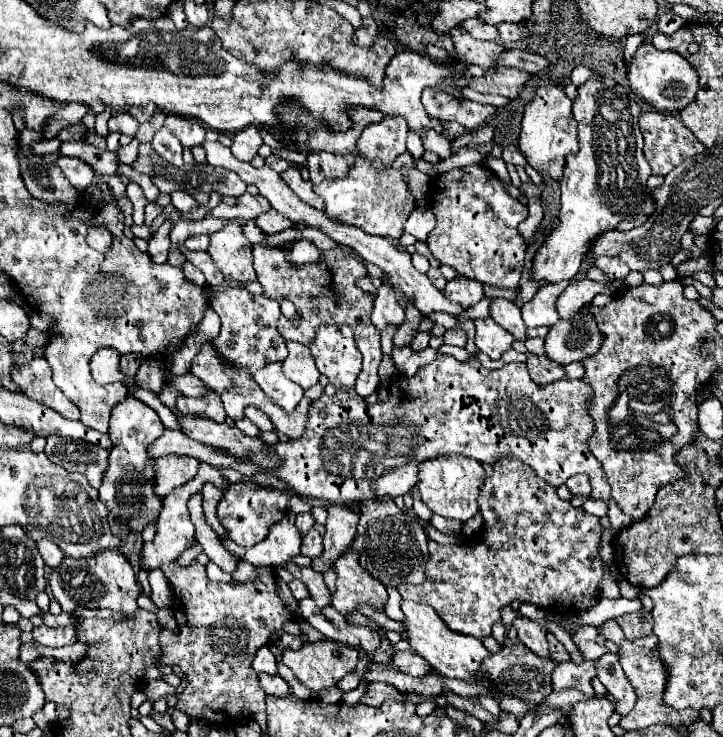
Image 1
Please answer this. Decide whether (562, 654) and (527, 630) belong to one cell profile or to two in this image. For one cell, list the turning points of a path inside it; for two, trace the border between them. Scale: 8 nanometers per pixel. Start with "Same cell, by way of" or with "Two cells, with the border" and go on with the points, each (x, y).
Two cells, with the border (547, 633), (547, 640), (549, 643), (549, 648), (551, 648), (552, 659)

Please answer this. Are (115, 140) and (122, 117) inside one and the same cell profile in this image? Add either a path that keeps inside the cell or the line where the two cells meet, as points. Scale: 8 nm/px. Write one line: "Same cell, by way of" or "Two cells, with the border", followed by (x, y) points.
Two cells, with the border (110, 132), (123, 133), (123, 135), (129, 135), (129, 137), (133, 138)

